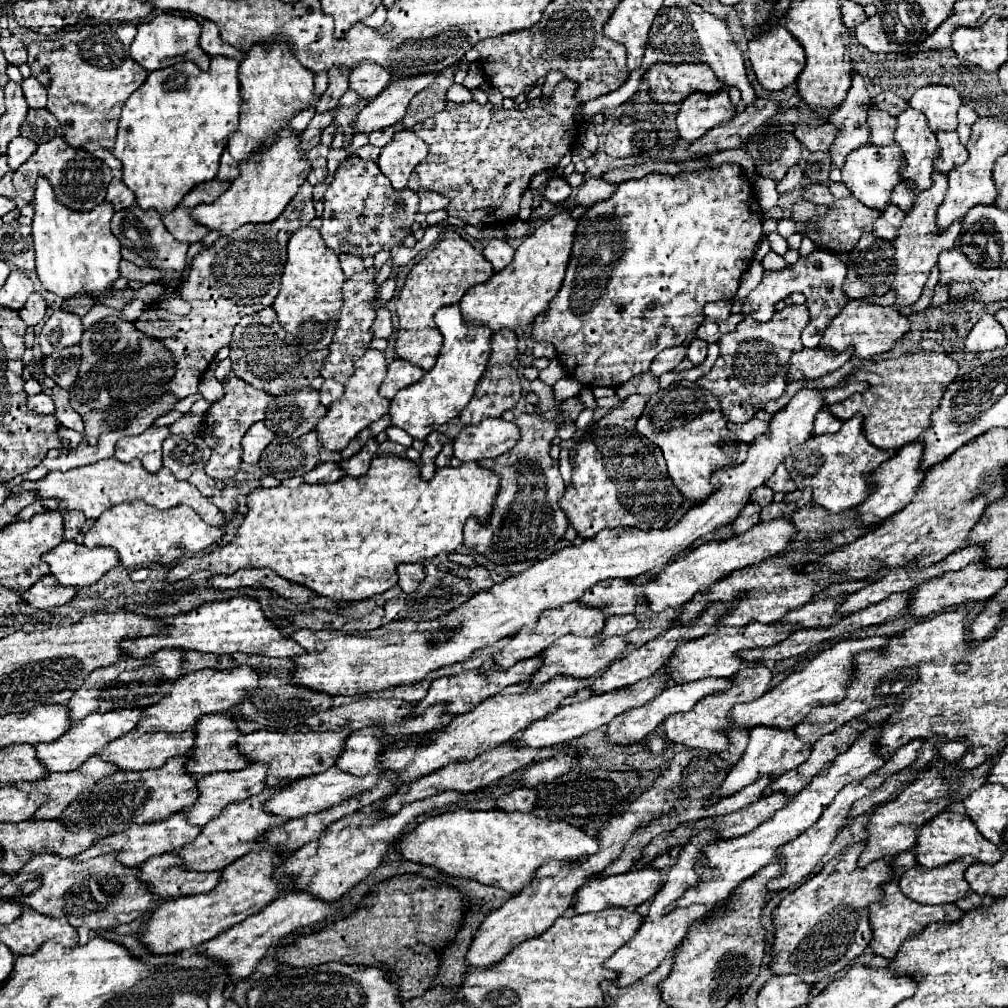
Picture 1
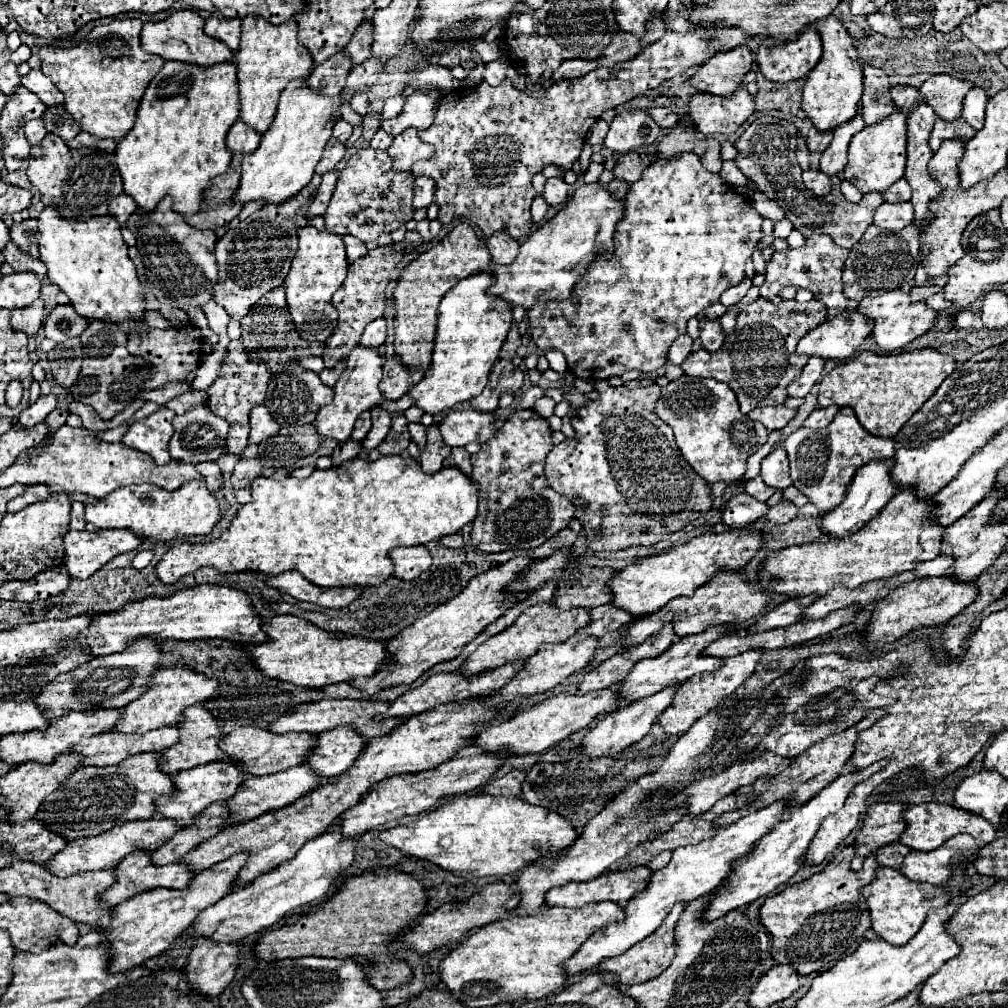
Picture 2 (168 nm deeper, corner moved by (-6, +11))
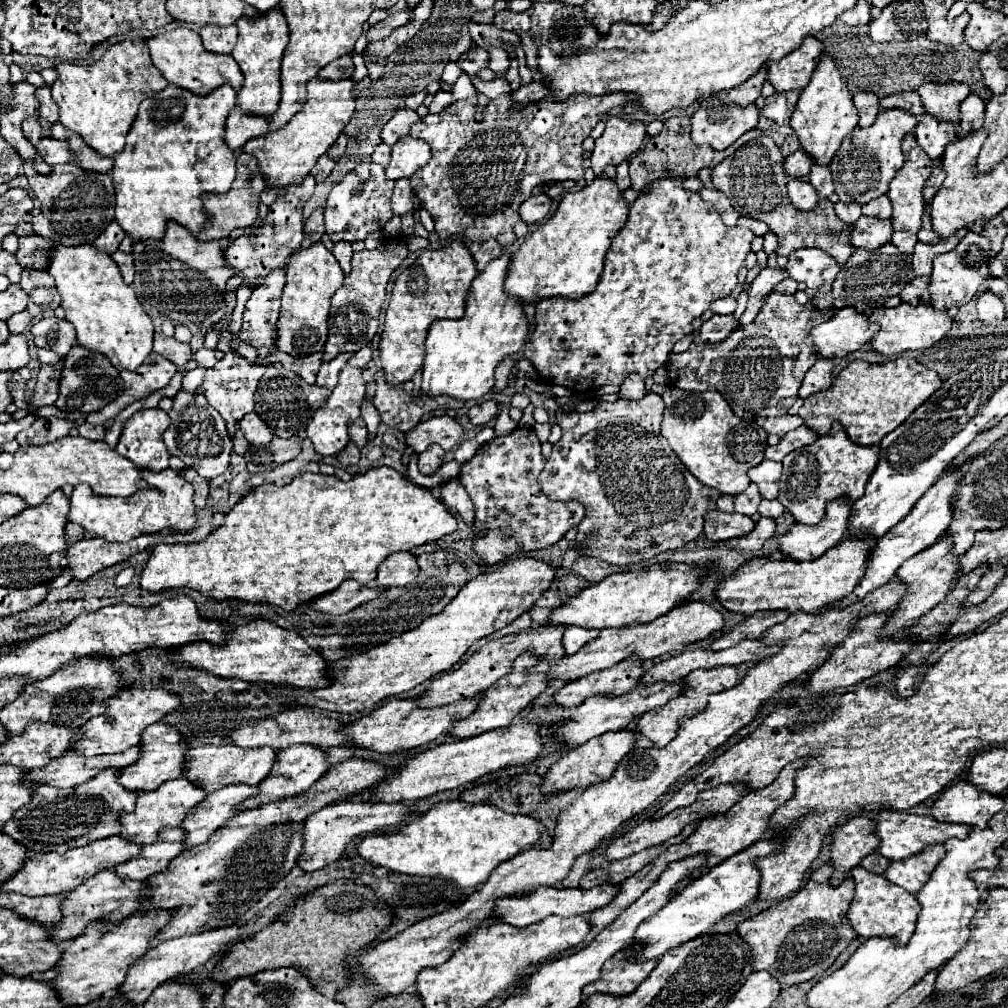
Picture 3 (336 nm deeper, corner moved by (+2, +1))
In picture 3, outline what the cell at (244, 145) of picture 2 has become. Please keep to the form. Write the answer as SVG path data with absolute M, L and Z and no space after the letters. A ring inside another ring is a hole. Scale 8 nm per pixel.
M233 107L227 117L227 145L239 151L249 139L267 133L267 121L259 115L251 115L241 107Z

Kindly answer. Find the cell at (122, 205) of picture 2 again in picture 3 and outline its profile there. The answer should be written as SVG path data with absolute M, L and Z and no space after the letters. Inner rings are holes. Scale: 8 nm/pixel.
M111 223L107 227L107 231L103 231L103 235L99 235L99 239L93 243L93 247L99 249L99 251L105 251L109 255L113 255L117 251L117 247L119 247L119 243L121 243L123 237L125 235L123 235L123 231L119 231L119 225Z

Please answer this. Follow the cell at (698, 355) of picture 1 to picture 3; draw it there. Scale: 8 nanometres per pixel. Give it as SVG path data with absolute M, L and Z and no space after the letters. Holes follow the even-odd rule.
M713 315L707 323L703 323L701 331L699 331L699 339L703 343L719 343L723 339L727 339L735 329L739 327L739 319L737 317L725 317L725 315Z

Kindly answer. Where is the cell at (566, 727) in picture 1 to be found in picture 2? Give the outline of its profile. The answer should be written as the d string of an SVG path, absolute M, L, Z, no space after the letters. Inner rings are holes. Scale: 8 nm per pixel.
M609 687L603 691L591 691L587 695L557 695L549 697L529 711L519 711L511 719L497 723L493 727L483 729L479 733L479 741L475 741L483 751L499 751L499 749L509 749L513 755L525 755L525 753L541 753L571 733L587 727L591 721L595 721L599 715L611 713L619 707L619 693L617 687Z

